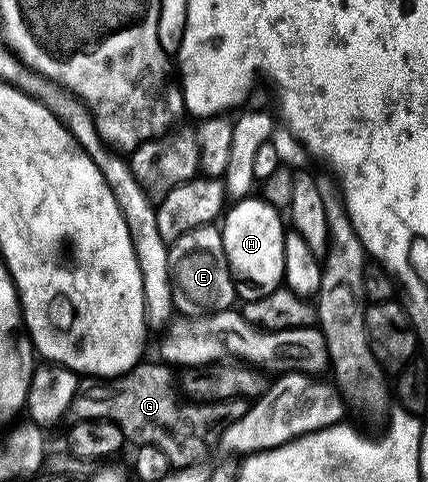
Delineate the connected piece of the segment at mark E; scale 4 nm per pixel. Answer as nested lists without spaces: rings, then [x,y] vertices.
[[[218,225],[198,226],[177,241],[170,243],[168,252],[168,279],[171,281],[172,304],[176,311],[183,313],[184,319],[201,318],[232,309],[236,305],[235,282],[231,278],[231,269],[223,247],[223,231]]]

